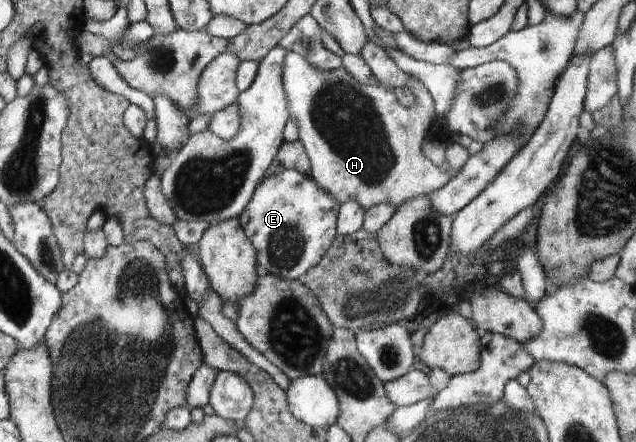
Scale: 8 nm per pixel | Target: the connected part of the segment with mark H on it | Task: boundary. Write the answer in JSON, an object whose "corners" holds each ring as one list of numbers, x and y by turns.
{"corners":[[287,52,285,56,282,82,288,99,290,118,296,121,299,139,310,159,310,177,325,193,334,197,339,205,347,200,357,200,365,212,379,204,390,204,397,209,414,197,427,196,443,187,453,175,459,173,470,158,468,149,454,141,446,145,443,167,436,166,424,156,422,144,438,117,428,88,413,75,409,75,407,85,416,97,415,105,411,108,401,106,393,91,382,85,360,84,343,67,330,72,319,71,301,57,301,54,295,52]]}

